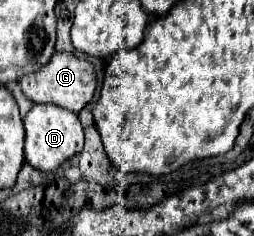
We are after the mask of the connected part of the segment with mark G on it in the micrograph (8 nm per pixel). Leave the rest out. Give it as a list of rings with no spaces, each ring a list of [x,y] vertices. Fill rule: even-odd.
[[[56,53],[40,73],[26,75],[20,81],[22,93],[32,101],[32,103],[52,103],[58,107],[64,107],[72,113],[78,113],[82,107],[86,107],[94,95],[96,89],[96,75],[94,67],[86,59],[78,59],[72,53]]]

